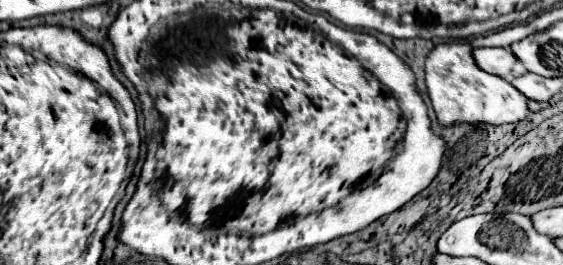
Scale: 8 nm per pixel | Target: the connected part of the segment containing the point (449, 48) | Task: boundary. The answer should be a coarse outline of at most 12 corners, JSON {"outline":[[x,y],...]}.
{"outline":[[438,43],[424,65],[440,127],[504,125],[526,97],[480,73],[466,43]]}

